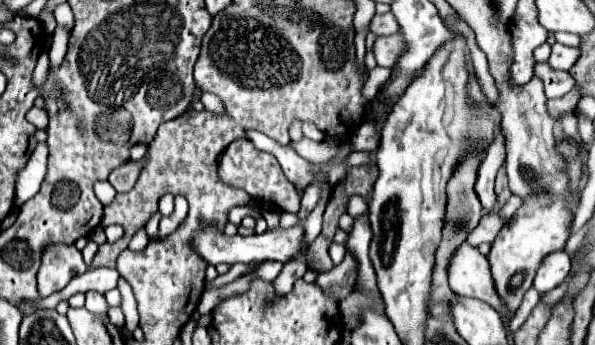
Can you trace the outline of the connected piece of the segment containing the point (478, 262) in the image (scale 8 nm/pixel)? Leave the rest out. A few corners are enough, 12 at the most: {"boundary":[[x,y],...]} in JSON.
{"boundary":[[468,243],[450,259],[448,281],[456,295],[512,313],[494,293],[488,259]]}

